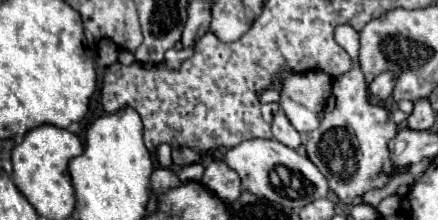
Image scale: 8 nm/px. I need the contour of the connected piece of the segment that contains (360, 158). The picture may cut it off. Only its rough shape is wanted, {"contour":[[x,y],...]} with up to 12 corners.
{"contour":[[358,32],[334,40],[352,56],[334,80],[306,154],[340,202],[384,188],[398,126],[368,96]]}

